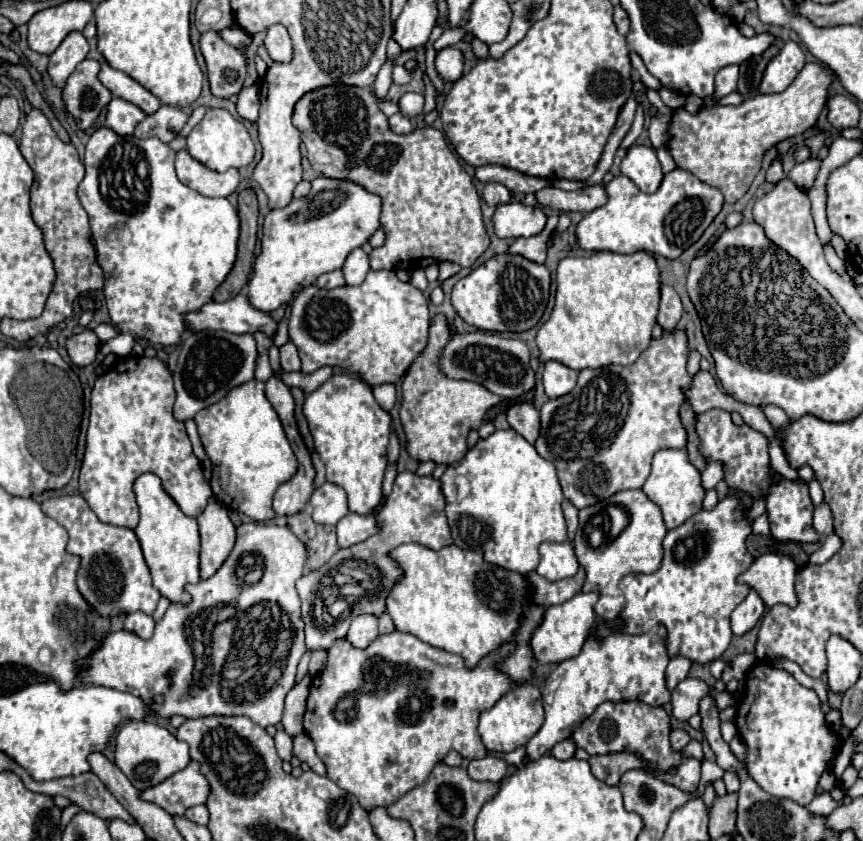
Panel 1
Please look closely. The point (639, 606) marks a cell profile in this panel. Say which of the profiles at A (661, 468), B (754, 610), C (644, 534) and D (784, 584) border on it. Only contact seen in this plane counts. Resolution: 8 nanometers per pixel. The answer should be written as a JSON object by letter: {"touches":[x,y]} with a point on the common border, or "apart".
{"A":{"touches":[686,520]},"B":{"touches":[732,612]},"C":{"touches":[639,572]},"D":{"touches":[741,573]}}

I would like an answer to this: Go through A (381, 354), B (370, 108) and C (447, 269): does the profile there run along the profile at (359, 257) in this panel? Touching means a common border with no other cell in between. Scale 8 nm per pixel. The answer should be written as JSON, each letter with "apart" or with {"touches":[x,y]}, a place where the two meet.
{"A":{"touches":[361,283]},"B":{"touches":[369,262]},"C":"apart"}

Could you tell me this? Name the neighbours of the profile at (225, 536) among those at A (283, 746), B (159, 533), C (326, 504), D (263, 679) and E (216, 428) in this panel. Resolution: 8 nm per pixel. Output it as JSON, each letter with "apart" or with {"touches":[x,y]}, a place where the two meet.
{"A":"apart","B":{"touches":[199,548]},"C":"apart","D":{"touches":[224,560]},"E":{"touches":[221,502]}}

